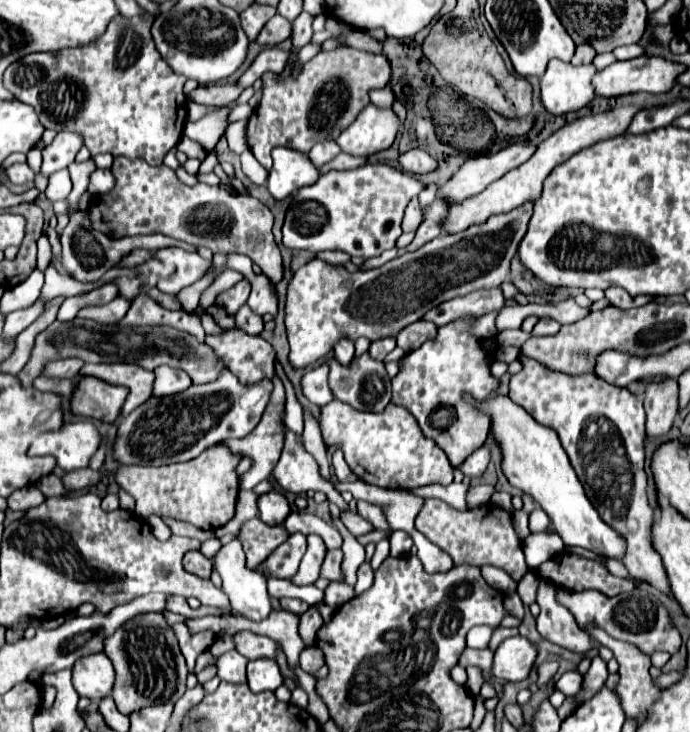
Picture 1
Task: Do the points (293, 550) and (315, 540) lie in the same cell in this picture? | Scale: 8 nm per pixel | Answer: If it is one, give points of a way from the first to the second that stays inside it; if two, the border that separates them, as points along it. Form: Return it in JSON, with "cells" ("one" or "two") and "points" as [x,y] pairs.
{"cells":"two","points":[[291,579],[298,573],[300,562],[303,560],[304,554],[306,553],[306,536]]}

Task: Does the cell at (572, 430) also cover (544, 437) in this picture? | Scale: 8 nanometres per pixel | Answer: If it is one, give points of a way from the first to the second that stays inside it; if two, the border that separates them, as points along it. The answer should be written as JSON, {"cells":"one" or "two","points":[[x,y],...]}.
{"cells":"two","points":[[509,396],[517,405],[525,409],[531,417],[534,417],[535,421],[557,432],[561,445],[569,456],[569,461],[577,477],[583,484]]}

